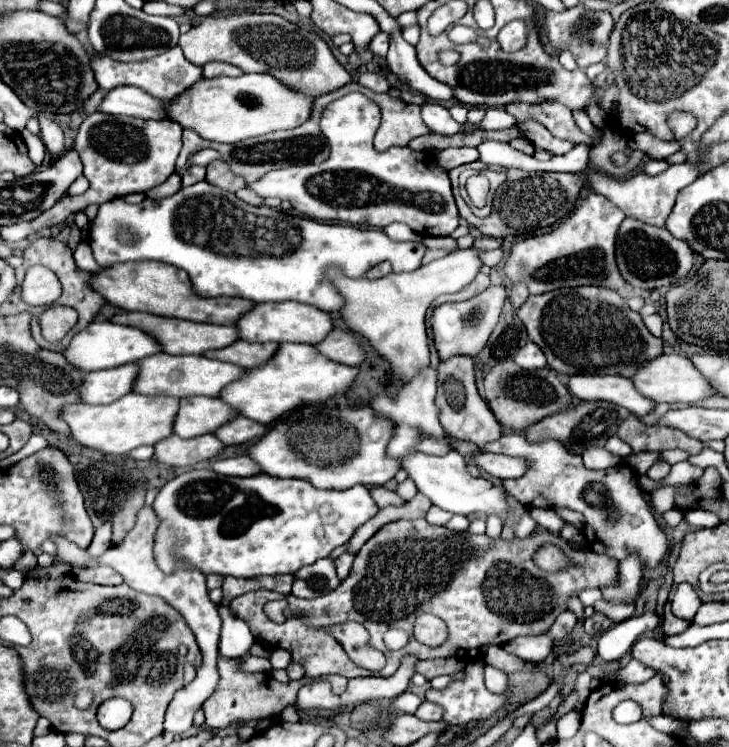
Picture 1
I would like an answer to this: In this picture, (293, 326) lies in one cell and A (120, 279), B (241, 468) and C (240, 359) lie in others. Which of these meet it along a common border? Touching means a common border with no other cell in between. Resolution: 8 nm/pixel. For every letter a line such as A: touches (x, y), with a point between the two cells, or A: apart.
A: touches (245, 314)
B: apart
C: touches (260, 341)

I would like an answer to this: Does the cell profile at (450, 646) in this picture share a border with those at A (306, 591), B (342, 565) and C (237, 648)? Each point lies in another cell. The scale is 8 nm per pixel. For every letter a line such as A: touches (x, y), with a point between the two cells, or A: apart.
A: touches (317, 596)
B: touches (350, 569)
C: touches (244, 620)

